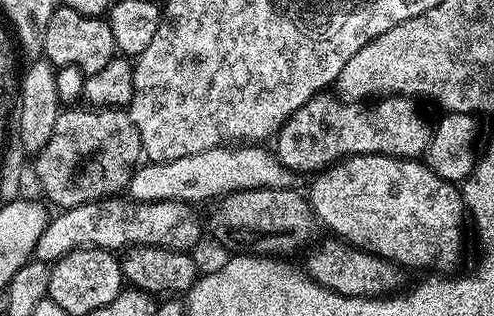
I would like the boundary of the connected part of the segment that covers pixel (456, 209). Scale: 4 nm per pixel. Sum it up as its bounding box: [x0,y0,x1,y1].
[308,155,468,269]

